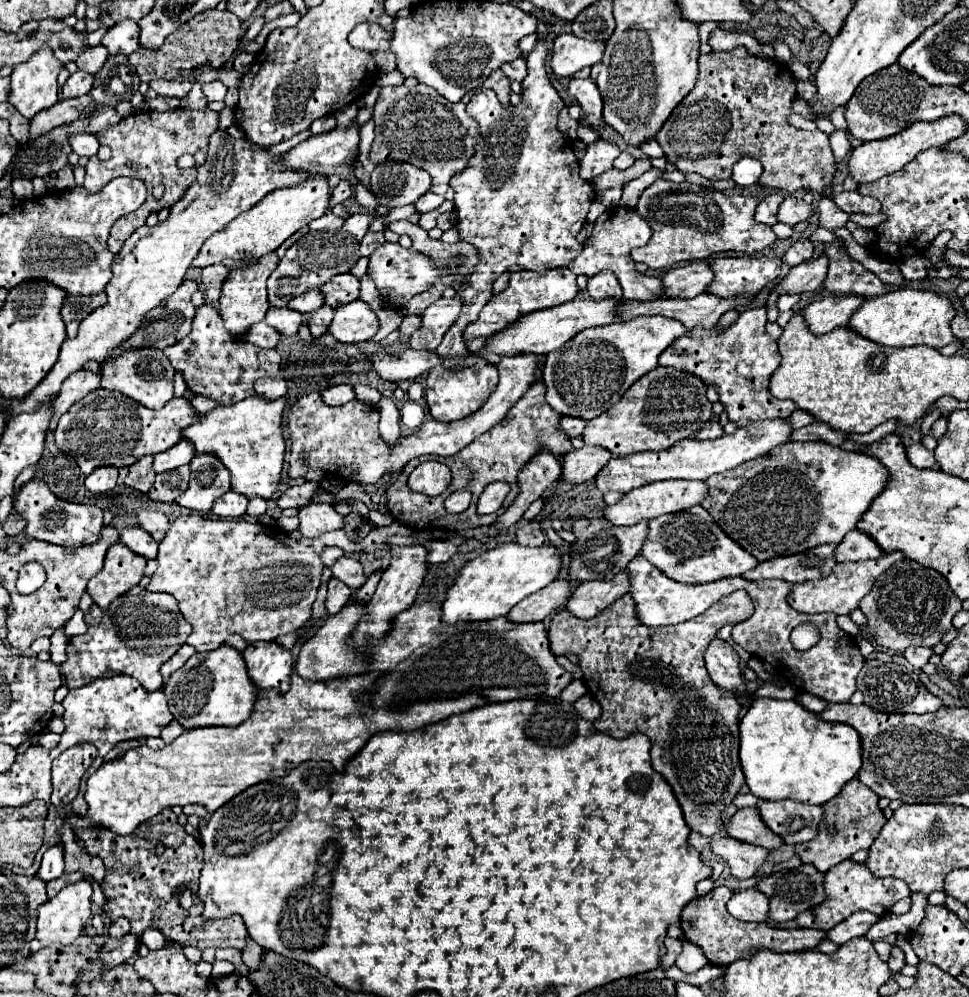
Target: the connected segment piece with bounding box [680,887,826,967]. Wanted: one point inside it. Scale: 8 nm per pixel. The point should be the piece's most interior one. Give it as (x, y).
(705, 921)

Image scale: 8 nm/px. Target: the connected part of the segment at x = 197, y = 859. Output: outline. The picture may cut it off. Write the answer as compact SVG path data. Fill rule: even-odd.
M164 811L152 817L152 821L144 821L144 825L140 825L140 829L136 829L136 833L130 833L128 837L116 837L108 829L90 829L82 831L80 839L86 843L88 851L92 855L98 855L106 865L102 891L108 901L102 905L102 911L108 915L110 921L116 921L120 917L128 919L132 925L132 935L136 937L142 937L148 927L154 927L168 941L192 945L202 951L206 947L234 947L238 951L244 951L248 931L239 915L204 921L202 907L184 909L178 905L176 899L172 899L174 889L186 887L196 893L198 875L204 865L202 843L198 843L184 831L172 811ZM162 833L166 833L166 837L162 837ZM158 841L164 845L164 853L156 855L154 863L154 845L158 845Z

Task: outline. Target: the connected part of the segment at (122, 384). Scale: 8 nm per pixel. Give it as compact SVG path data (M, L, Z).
M132 349L132 353L122 353L116 361L102 365L102 387L110 391L120 391L122 395L138 401L148 409L162 409L166 401L172 399L174 369L164 353L158 349Z

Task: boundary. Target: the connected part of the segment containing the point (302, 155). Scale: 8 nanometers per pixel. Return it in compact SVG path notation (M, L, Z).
M356 121L348 127L336 127L332 131L326 131L326 133L320 133L320 135L312 135L310 139L302 141L298 147L290 149L288 153L282 155L282 163L286 167L292 167L292 169L300 169L300 171L308 171L310 175L340 175L340 179L346 179L352 189L354 189L354 195L360 197L360 205L368 207L368 209L374 209L378 207L376 205L376 199L372 197L372 193L360 185L360 181L356 179L354 175L354 161L358 157L358 145L360 145L360 127L362 125L356 125Z

